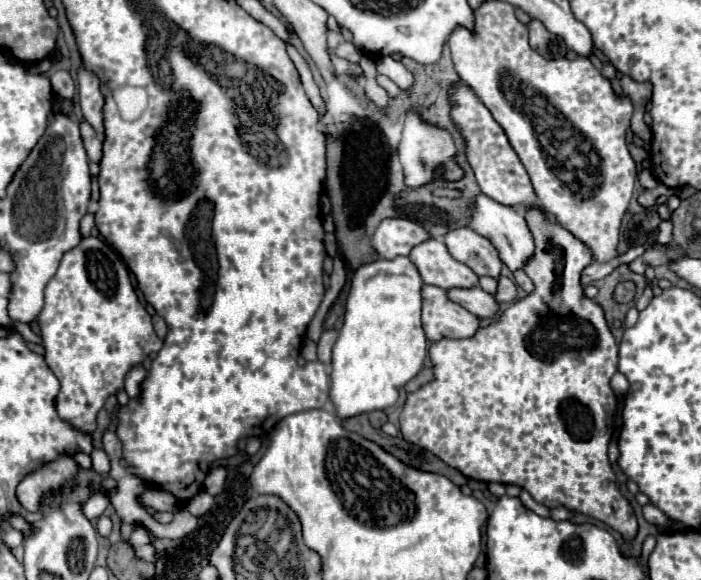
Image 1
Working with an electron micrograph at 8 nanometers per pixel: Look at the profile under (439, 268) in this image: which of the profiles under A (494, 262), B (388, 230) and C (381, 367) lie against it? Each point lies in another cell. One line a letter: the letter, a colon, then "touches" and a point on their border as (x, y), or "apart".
A: touches (459, 260)
B: touches (418, 244)
C: touches (417, 269)

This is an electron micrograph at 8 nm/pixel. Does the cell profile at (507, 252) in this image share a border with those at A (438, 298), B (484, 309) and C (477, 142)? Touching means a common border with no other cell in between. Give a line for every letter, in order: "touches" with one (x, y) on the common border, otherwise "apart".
A: apart
B: apart
C: touches (502, 204)

